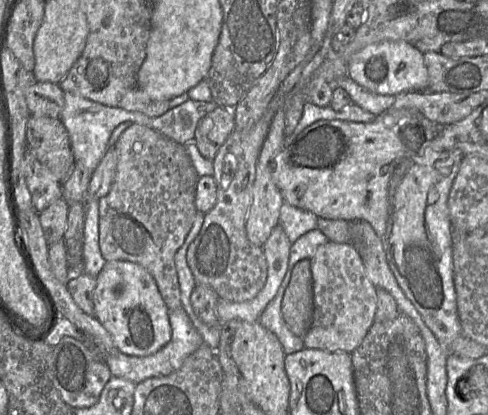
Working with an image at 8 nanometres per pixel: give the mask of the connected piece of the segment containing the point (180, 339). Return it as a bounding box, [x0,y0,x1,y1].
[98,307,203,385]

